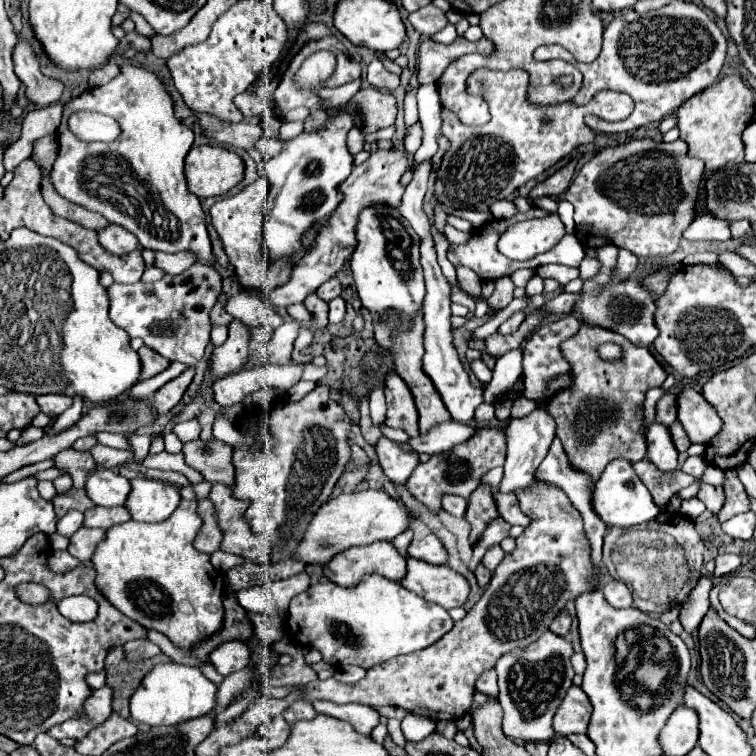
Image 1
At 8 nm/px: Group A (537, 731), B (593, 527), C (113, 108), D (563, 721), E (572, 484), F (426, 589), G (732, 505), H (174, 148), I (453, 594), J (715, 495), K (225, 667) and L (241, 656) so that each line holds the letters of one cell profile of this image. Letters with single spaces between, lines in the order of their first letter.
A
B E
C H
D
F I
G
J
K L

